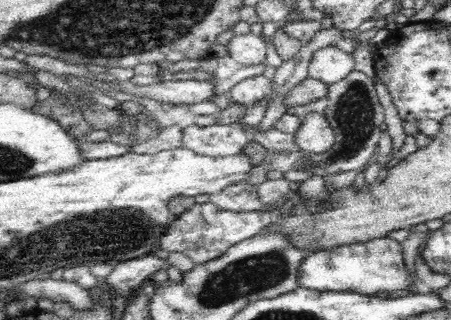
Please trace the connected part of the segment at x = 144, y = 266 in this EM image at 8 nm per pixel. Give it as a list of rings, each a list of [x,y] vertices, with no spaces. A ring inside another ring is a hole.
[[[148,254],[136,259],[115,263],[115,267],[109,277],[103,282],[110,286],[114,292],[123,296],[129,295],[136,286],[150,278],[154,273],[168,273],[172,269],[170,259],[162,259],[156,254]]]

